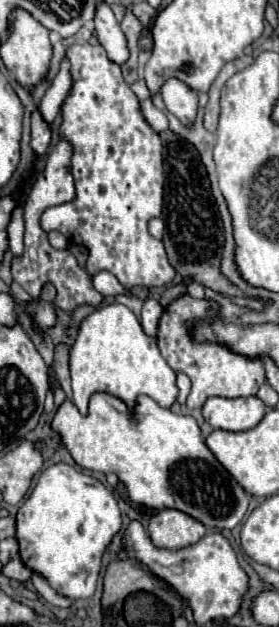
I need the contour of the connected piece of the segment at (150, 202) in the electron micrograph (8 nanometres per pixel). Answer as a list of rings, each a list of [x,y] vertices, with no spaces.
[[[73,44],[67,48],[67,60],[71,64],[71,78],[73,78],[73,84],[71,84],[71,90],[67,92],[63,104],[61,104],[61,126],[59,126],[59,136],[61,140],[67,140],[71,146],[73,146],[73,156],[71,156],[71,174],[75,178],[75,190],[77,190],[77,196],[73,202],[67,202],[67,204],[61,204],[61,206],[53,206],[53,208],[47,208],[41,216],[41,226],[45,232],[51,232],[51,230],[57,230],[61,232],[69,242],[73,244],[81,244],[81,246],[87,246],[89,248],[89,260],[87,260],[87,270],[91,274],[97,274],[101,270],[107,270],[111,272],[125,288],[131,288],[131,286],[167,286],[171,284],[171,280],[175,278],[175,270],[173,266],[167,262],[167,254],[165,254],[165,248],[163,248],[163,242],[153,238],[147,230],[147,222],[155,216],[161,216],[161,206],[163,206],[164,198],[164,186],[165,176],[163,176],[163,144],[161,144],[161,138],[159,134],[147,124],[147,120],[143,118],[141,114],[141,106],[139,106],[139,98],[133,94],[133,90],[129,88],[129,84],[123,80],[121,76],[121,68],[117,64],[111,64],[111,60],[107,60],[107,54],[103,52],[103,48],[99,44]]]

